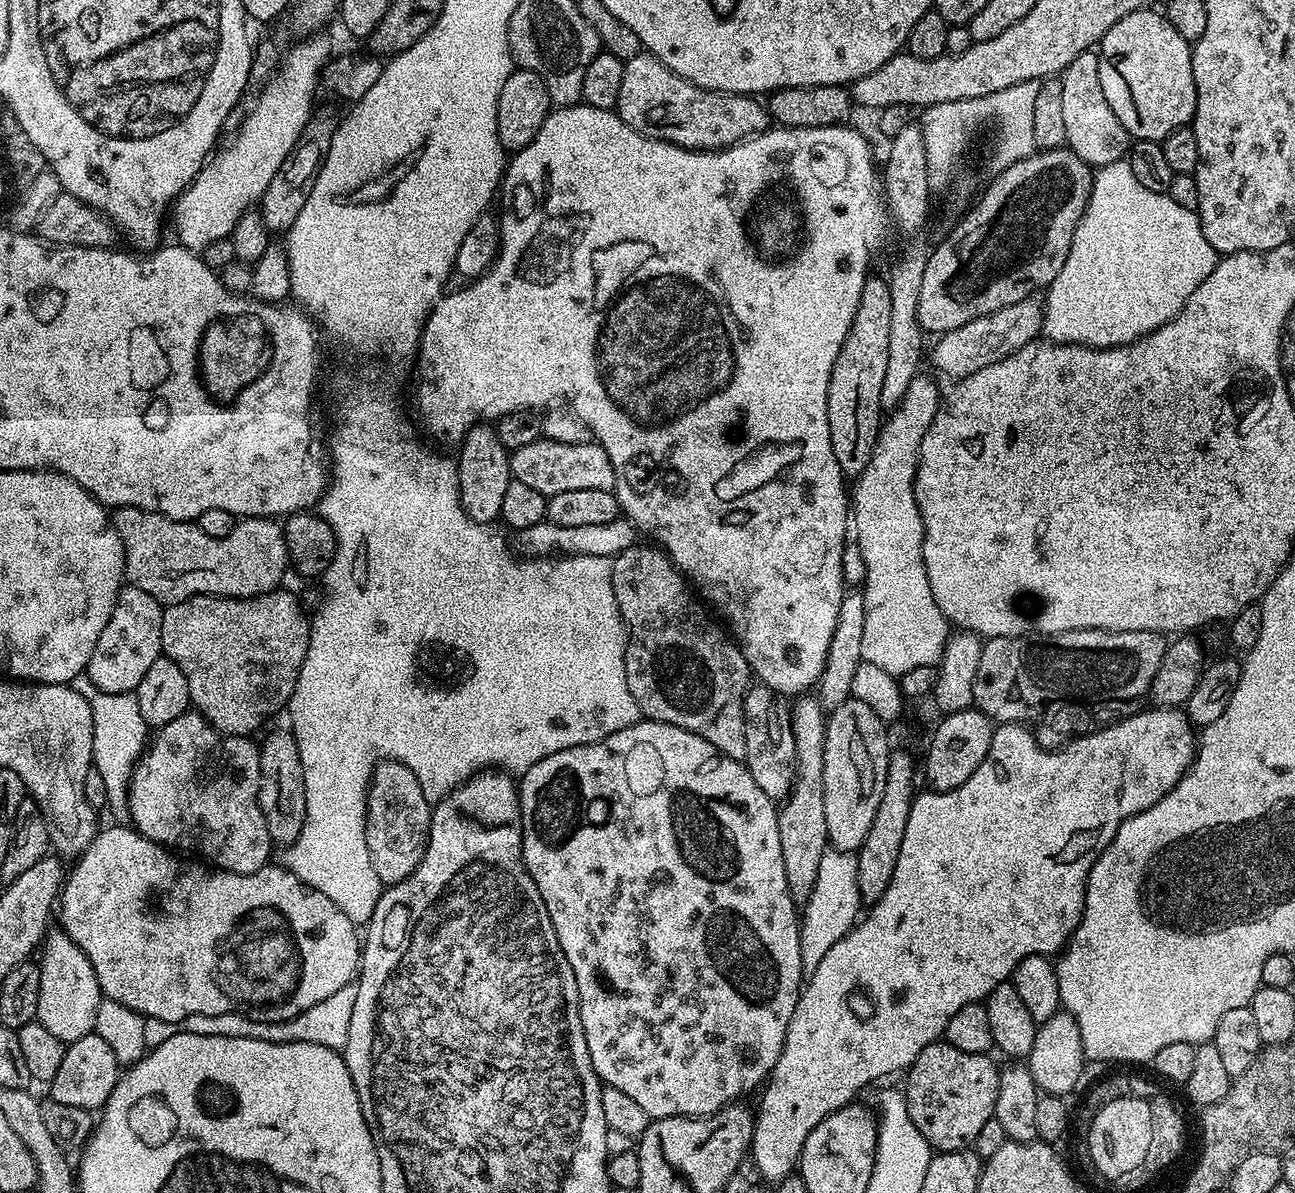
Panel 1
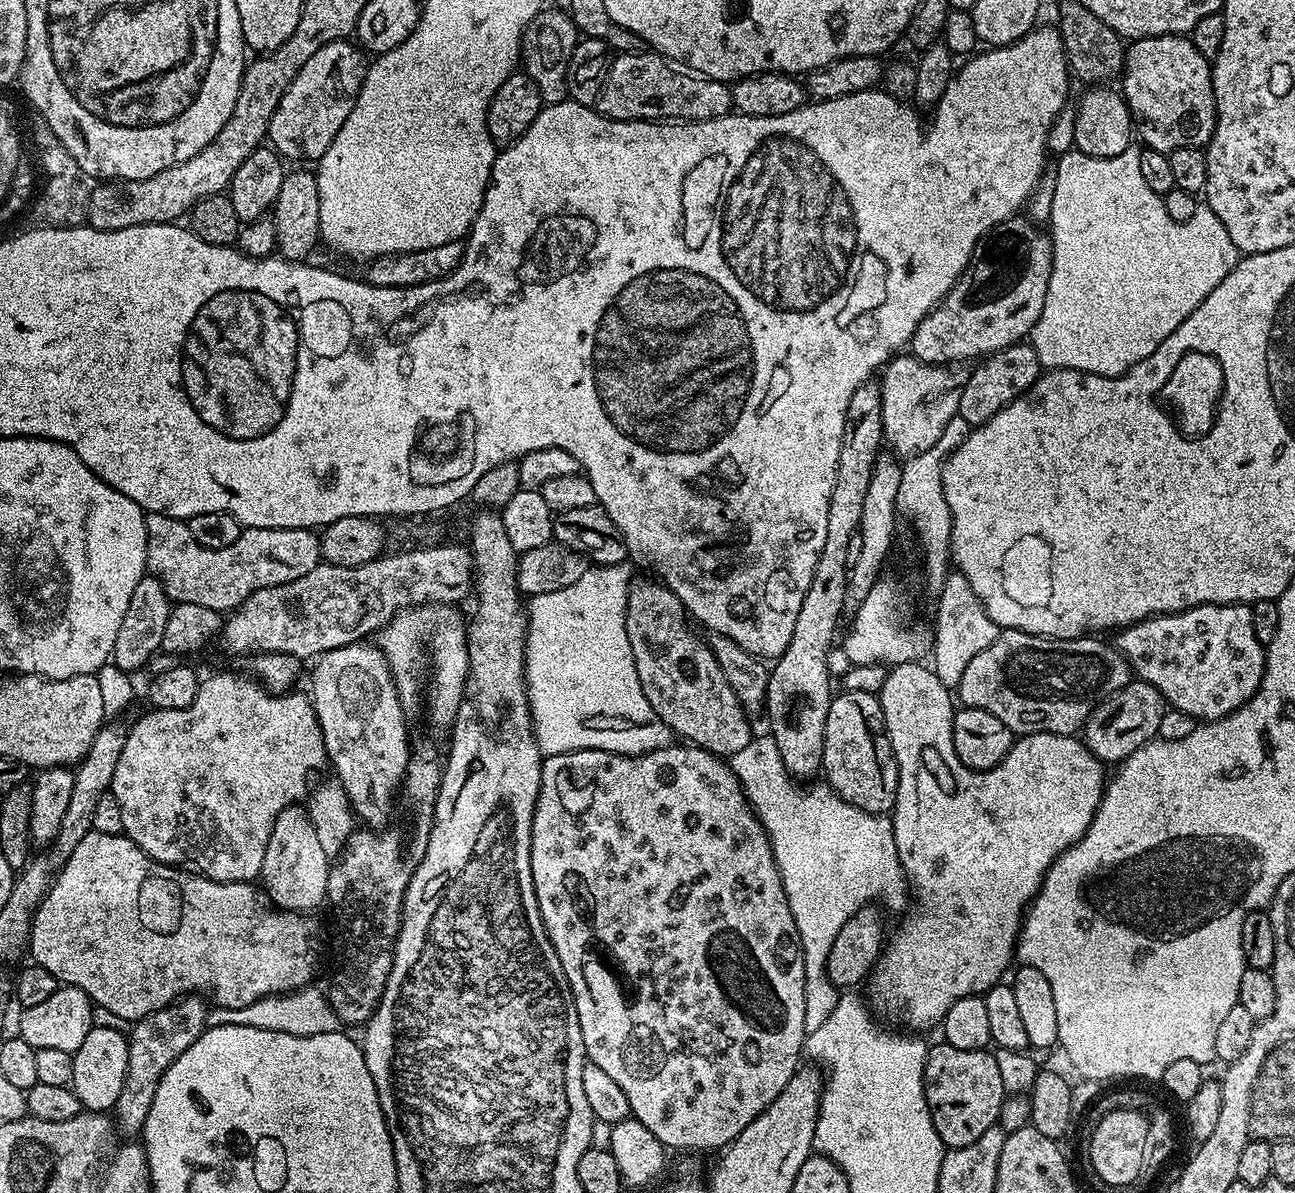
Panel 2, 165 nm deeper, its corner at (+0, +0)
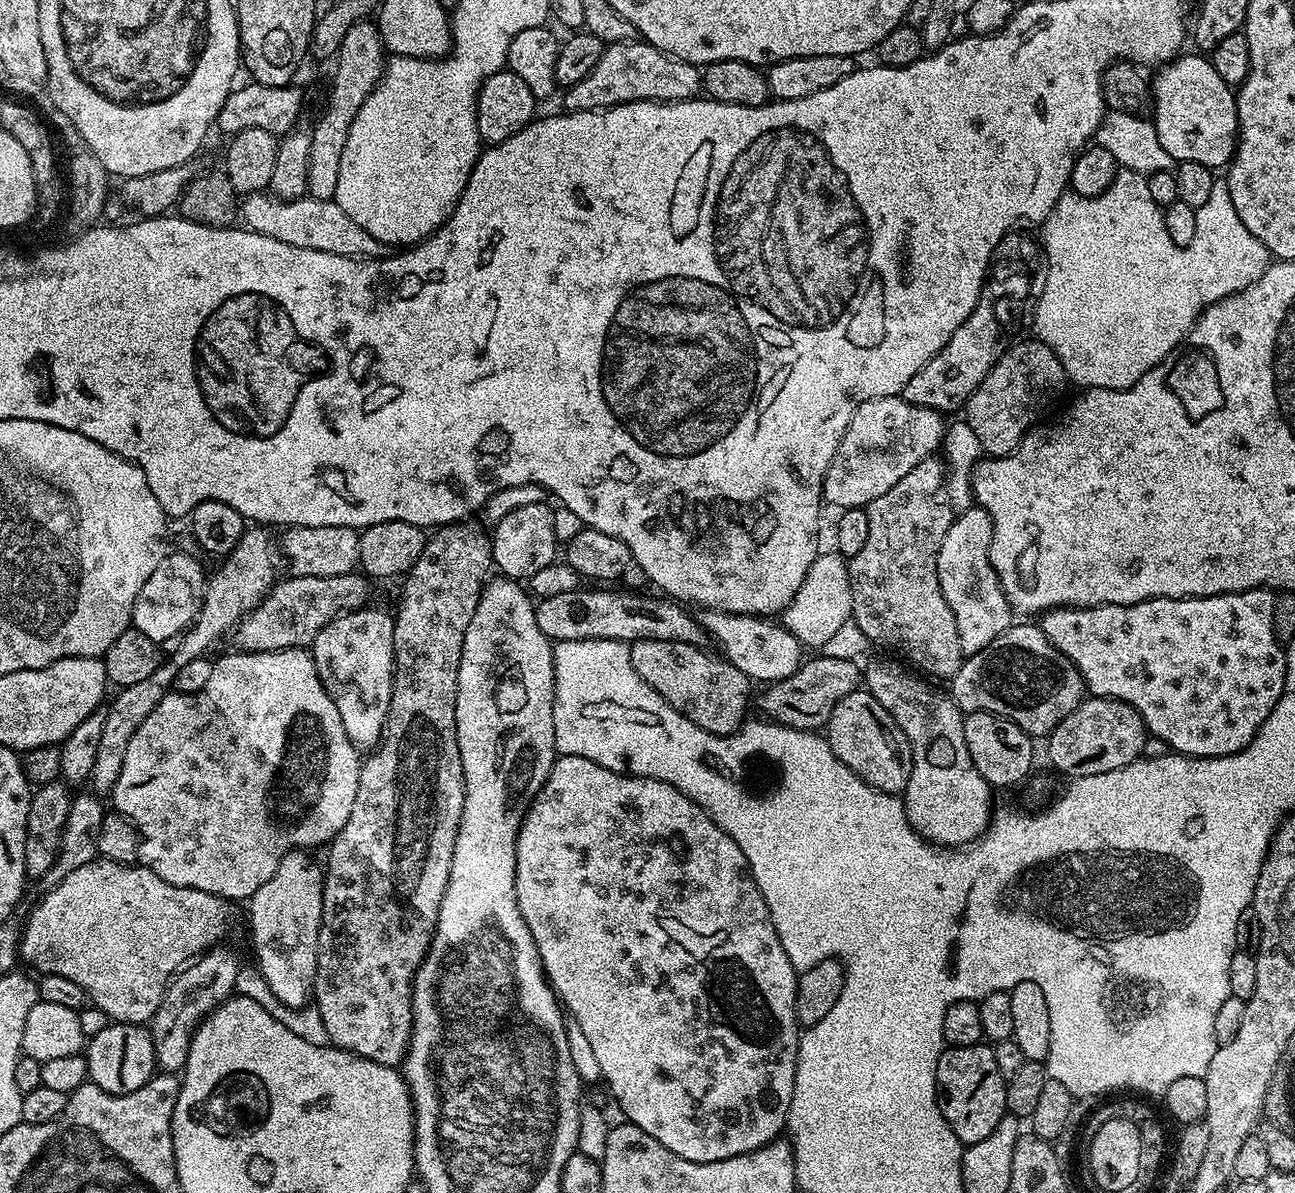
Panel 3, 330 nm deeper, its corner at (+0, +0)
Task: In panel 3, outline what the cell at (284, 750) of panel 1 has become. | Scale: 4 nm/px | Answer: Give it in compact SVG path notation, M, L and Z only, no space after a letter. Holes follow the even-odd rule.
M304 850L287 852L278 862L278 870L250 897L247 905L252 915L252 944L256 947L256 960L260 963L263 983L289 1006L309 999L312 981L316 979L318 934L322 918L324 874L321 865L311 860Z

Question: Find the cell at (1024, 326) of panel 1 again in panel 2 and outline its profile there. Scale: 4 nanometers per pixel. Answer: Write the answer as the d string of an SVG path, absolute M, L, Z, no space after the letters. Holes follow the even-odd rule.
M896 354L887 364L883 365L884 377L878 380L880 397L882 398L882 426L884 427L883 439L886 441L897 457L907 458L917 456L922 450L930 450L938 438L946 430L946 422L958 415L956 404L960 401L960 385L966 376L960 370L953 370L943 364L927 364L911 354Z

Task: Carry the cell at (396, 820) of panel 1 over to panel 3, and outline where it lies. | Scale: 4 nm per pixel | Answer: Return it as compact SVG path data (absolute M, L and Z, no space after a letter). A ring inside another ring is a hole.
M373 606L357 608L354 612L342 612L335 616L318 638L310 645L310 655L316 673L320 675L322 686L330 694L334 706L338 710L338 718L342 718L342 726L353 746L357 750L375 749L384 734L384 723L390 710L392 697L392 663L394 662L394 626L393 617L379 612Z

